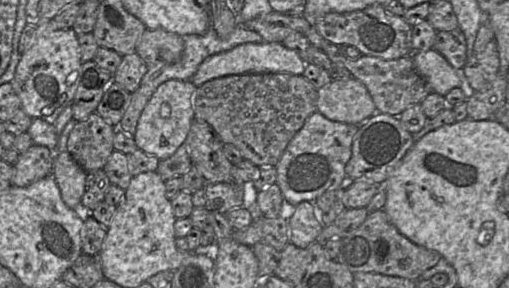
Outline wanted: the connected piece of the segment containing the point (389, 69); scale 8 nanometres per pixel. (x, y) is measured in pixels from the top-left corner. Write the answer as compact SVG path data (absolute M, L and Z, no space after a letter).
M324 38L321 50L333 63L344 66L354 78L360 80L366 86L375 103L377 112L399 116L407 108L420 104L432 92L426 80L416 71L411 56L385 60L361 54L358 58L349 58L340 52L336 44Z

